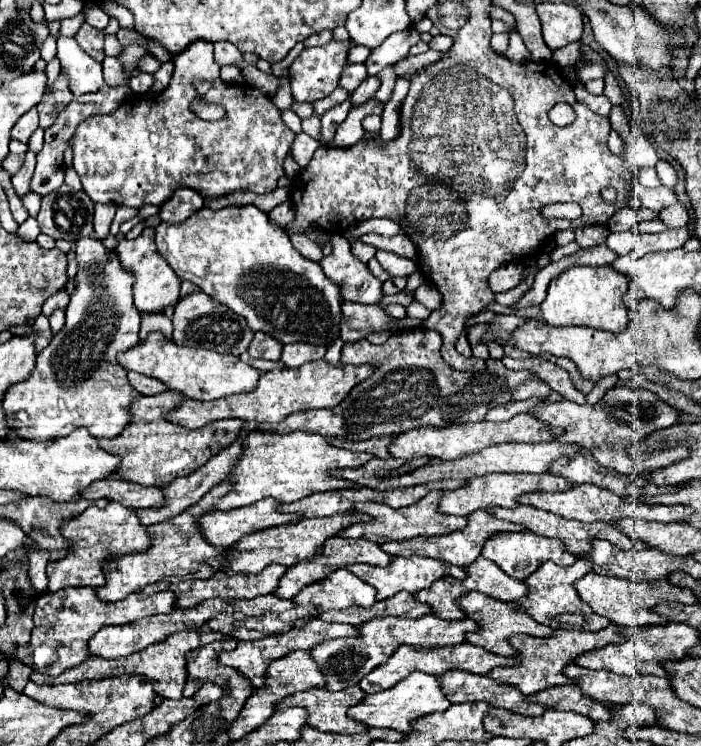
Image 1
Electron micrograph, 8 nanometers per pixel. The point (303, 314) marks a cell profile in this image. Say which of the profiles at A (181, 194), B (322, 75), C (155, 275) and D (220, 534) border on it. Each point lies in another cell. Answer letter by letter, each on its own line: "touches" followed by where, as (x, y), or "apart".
A: touches (185, 219)
B: apart
C: touches (164, 258)
D: apart

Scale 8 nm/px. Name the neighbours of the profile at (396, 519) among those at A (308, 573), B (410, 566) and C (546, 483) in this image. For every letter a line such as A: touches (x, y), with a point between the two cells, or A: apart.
A: touches (358, 538)
B: apart
C: touches (445, 513)

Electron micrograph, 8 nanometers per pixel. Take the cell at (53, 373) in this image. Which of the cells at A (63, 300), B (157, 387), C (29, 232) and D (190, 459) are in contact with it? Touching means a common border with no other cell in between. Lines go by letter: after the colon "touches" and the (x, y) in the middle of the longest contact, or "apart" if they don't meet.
A: touches (69, 301)
B: touches (132, 385)
C: apart
D: touches (125, 426)

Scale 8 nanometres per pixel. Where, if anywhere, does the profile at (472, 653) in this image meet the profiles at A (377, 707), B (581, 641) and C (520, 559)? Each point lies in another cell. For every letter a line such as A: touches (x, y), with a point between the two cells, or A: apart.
A: touches (401, 680)
B: touches (498, 667)
C: apart

